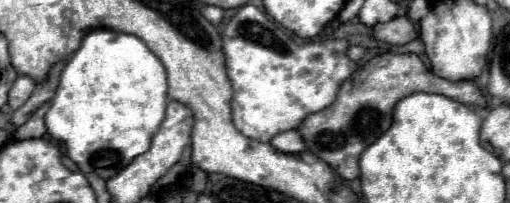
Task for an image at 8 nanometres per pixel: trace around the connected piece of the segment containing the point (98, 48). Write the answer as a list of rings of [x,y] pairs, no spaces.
[[[90,30],[82,38],[80,48],[66,62],[50,110],[46,112],[48,134],[66,146],[68,158],[84,172],[94,172],[100,178],[116,176],[130,160],[150,148],[152,136],[164,120],[166,96],[166,70],[162,62],[138,40],[136,36],[114,30]]]

